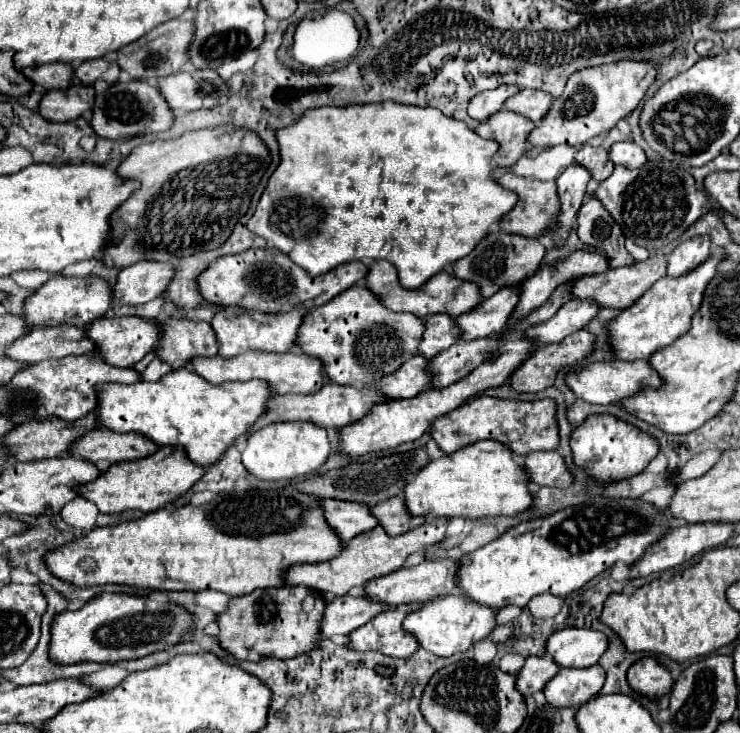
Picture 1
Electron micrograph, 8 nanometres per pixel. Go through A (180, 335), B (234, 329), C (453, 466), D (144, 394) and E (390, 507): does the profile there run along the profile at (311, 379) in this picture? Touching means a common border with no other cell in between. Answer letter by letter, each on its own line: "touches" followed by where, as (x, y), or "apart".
A: touches (202, 356)
B: touches (254, 349)
C: apart
D: touches (230, 381)
E: apart

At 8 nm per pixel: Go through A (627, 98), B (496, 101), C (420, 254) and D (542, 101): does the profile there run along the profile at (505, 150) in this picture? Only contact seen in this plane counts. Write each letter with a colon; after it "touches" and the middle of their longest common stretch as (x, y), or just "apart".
A: touches (527, 136)
B: touches (491, 114)
C: touches (489, 139)
D: touches (520, 114)

